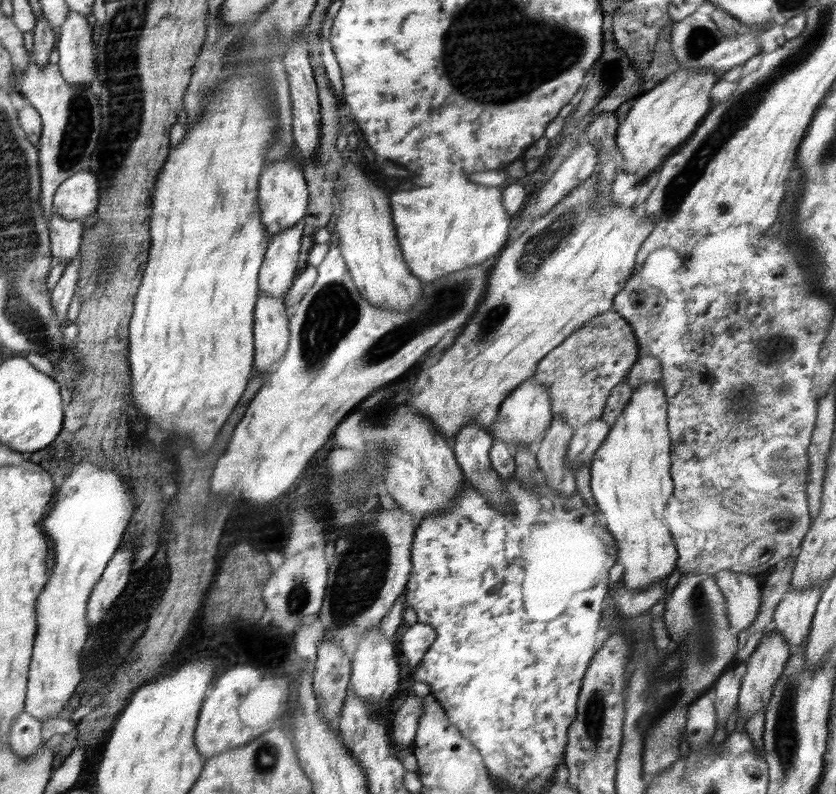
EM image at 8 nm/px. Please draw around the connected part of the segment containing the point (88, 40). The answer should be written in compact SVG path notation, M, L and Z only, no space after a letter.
M69 10L65 23L60 26L60 36L55 48L58 50L57 65L67 82L97 88L98 64L94 58L93 27L85 15Z

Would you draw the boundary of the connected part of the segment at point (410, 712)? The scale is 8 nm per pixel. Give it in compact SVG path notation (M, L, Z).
M413 695L395 712L392 721L392 742L396 748L411 748L422 712L422 697Z

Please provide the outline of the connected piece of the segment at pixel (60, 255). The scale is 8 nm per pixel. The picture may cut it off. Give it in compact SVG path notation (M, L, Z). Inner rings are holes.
M53 209L53 214L51 214L49 220L49 229L51 230L51 255L55 258L53 264L62 264L64 262L65 266L68 266L73 258L79 254L79 246L81 245L81 236L83 233L83 223L84 220L68 220L59 214L55 214L55 209Z

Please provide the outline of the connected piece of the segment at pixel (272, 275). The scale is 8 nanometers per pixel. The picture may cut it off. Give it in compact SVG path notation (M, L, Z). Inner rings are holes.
M301 219L285 232L271 236L267 254L260 269L260 292L266 296L286 296L294 284L296 270L300 268L303 232Z

